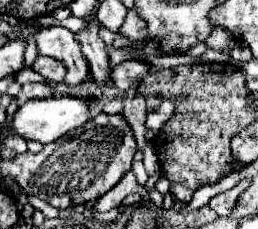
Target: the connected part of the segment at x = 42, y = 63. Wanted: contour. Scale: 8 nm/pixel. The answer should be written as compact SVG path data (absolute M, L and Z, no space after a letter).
M38 57L32 65L34 71L38 71L42 77L46 77L48 81L54 81L54 83L60 83L62 77L64 77L64 67L60 63L56 63L54 59L48 59L48 57Z

